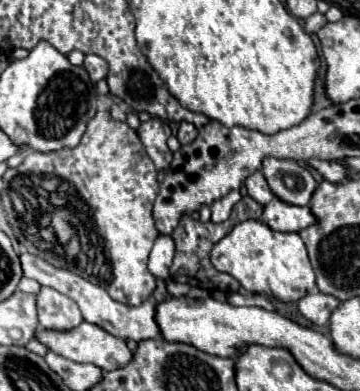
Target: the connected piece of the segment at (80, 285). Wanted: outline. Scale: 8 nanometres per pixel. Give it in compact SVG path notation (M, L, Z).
M23 252L21 254L21 266L23 266L23 274L27 278L33 278L37 280L41 286L49 286L49 288L55 288L59 290L61 294L69 296L81 310L83 318L91 324L97 324L101 326L103 330L107 330L109 334L117 336L117 338L131 338L135 342L141 342L145 338L157 338L159 336L159 326L153 318L155 314L155 304L157 300L153 296L149 296L143 304L139 306L127 306L127 304L121 304L117 300L113 300L101 286L95 286L91 284L89 280L81 278L79 274L73 274L65 268L55 268L53 264L49 264L47 260L43 260L41 256L35 256L35 254L29 254L29 252Z

